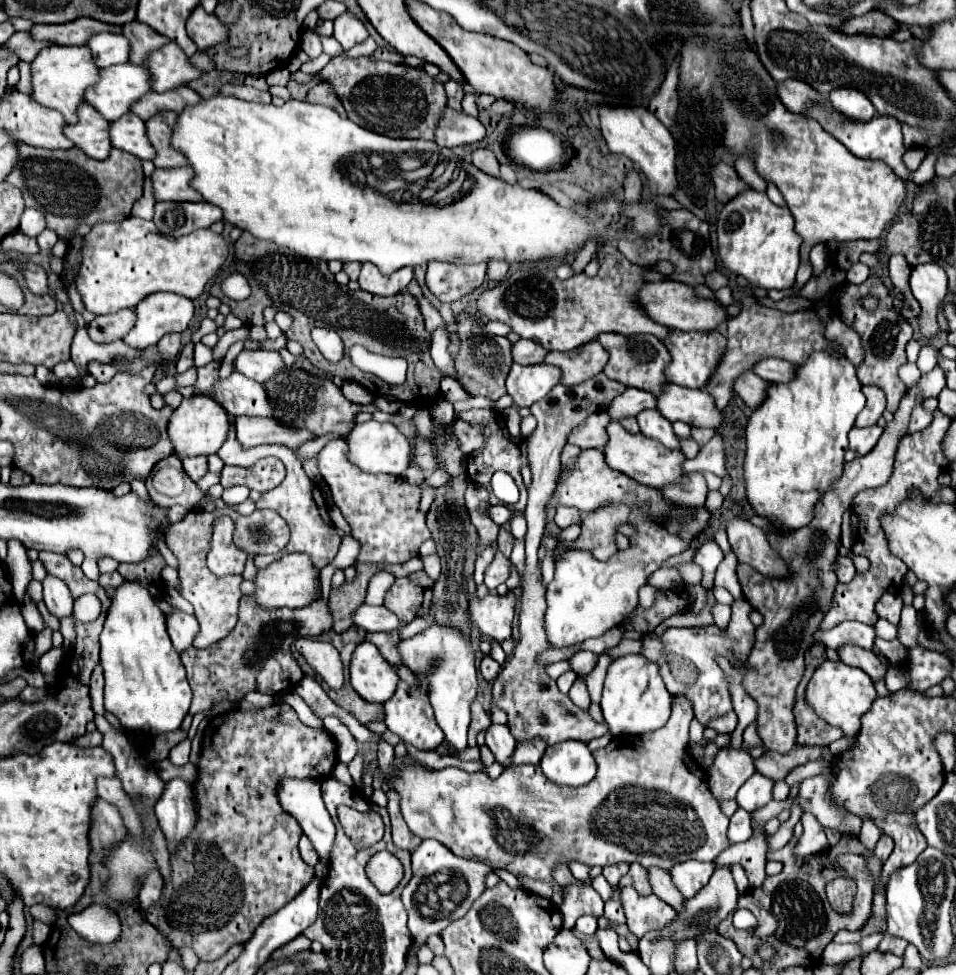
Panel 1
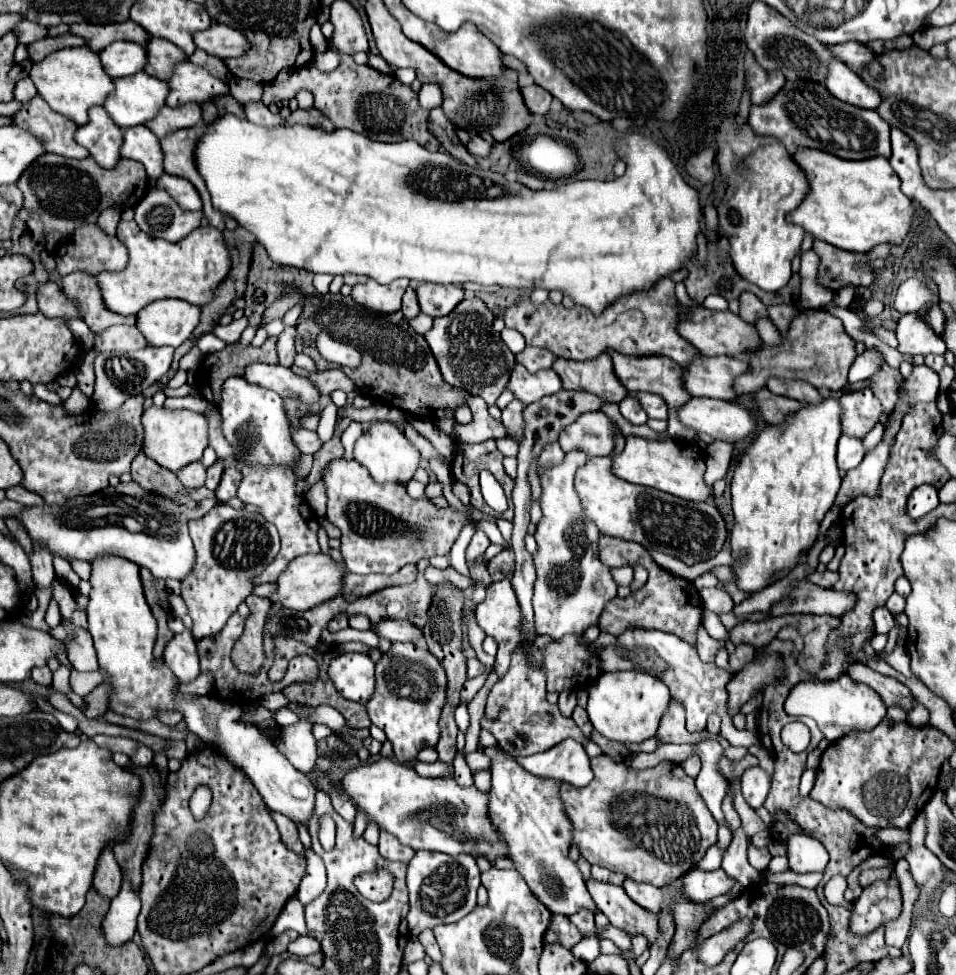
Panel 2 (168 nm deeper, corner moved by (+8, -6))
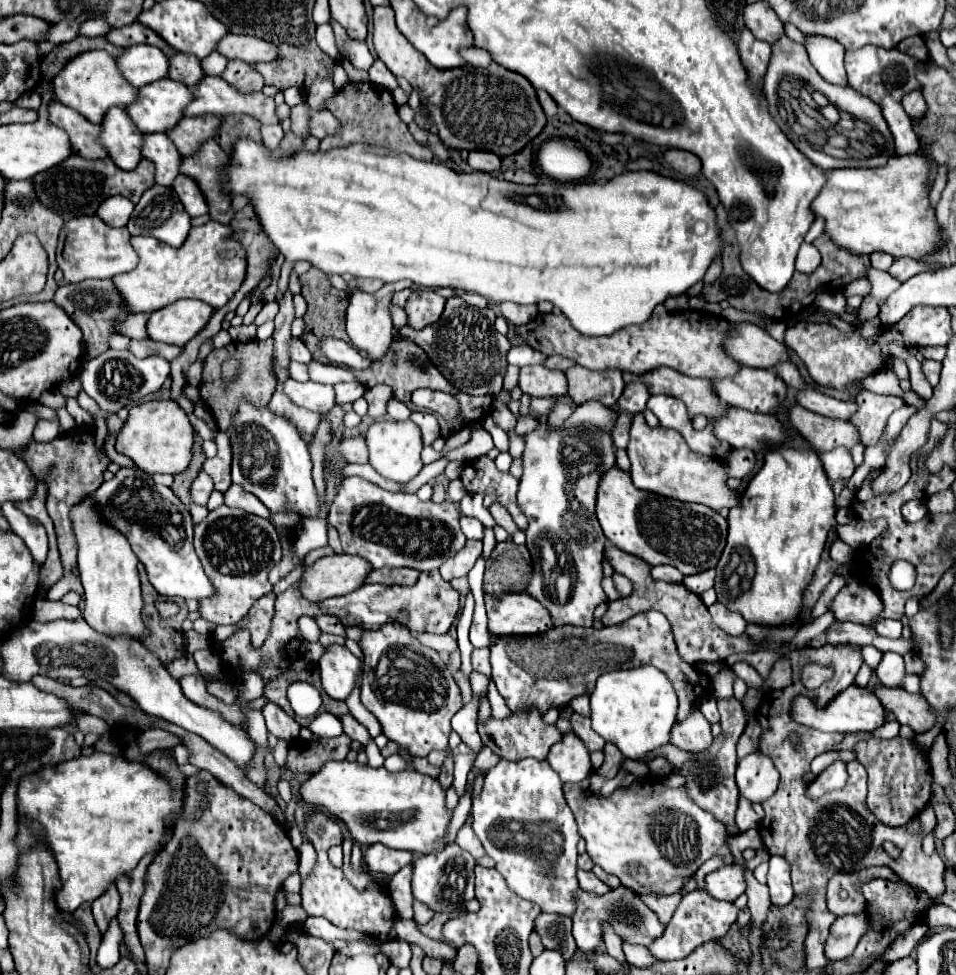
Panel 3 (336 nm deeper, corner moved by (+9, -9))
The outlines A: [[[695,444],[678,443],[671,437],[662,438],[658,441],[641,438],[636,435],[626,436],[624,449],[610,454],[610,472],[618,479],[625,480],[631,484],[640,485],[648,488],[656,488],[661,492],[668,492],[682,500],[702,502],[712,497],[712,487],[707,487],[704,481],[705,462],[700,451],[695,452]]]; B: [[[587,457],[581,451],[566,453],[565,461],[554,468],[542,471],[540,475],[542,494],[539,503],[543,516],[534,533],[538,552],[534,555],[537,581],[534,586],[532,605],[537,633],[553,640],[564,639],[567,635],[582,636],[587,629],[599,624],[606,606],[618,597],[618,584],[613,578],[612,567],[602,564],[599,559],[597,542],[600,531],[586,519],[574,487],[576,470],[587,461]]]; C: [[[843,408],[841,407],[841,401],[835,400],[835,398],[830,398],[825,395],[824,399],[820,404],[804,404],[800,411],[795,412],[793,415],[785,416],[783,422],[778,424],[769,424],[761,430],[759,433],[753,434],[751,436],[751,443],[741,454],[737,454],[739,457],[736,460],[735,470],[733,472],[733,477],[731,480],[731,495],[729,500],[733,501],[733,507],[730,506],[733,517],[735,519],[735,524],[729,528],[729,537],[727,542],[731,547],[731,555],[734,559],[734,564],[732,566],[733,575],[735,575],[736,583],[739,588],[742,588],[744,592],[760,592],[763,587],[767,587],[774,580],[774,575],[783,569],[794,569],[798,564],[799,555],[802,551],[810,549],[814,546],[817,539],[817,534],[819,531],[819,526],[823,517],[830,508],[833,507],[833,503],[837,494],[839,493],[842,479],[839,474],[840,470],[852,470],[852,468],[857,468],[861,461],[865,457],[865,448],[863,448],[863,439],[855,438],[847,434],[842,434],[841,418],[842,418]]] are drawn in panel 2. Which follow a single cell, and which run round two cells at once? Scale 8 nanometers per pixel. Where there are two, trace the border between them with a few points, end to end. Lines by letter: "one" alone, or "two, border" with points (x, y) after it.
A: one
B: one
C: two, border (842, 435), (838, 438), (835, 455), (836, 466), (839, 470)

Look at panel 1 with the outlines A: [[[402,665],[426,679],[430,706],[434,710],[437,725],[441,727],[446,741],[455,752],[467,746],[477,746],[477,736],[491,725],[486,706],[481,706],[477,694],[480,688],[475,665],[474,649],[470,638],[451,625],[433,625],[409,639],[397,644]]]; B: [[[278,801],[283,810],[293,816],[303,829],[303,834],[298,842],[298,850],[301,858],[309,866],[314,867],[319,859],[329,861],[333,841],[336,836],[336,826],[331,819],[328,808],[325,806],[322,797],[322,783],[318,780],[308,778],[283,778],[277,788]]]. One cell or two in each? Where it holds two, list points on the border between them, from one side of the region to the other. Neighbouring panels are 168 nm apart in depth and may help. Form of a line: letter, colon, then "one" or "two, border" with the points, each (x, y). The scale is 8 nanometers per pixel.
A: two, border (478, 697), (469, 704), (470, 720), (466, 739), (468, 745)
B: two, border (303, 833), (308, 837), (314, 850), (320, 857)

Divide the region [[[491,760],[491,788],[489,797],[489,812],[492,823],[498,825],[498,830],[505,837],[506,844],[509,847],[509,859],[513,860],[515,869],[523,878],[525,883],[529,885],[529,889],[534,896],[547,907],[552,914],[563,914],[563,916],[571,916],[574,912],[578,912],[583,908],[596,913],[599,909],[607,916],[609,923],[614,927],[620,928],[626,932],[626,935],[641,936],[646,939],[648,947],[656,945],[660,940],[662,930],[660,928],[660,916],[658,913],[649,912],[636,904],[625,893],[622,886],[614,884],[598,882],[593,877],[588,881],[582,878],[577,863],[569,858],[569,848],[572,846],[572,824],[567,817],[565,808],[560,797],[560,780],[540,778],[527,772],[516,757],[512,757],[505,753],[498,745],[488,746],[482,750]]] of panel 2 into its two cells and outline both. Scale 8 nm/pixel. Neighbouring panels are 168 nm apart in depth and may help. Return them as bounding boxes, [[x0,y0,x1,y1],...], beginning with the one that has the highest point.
[[482,745,596,917],[586,877,660,947]]

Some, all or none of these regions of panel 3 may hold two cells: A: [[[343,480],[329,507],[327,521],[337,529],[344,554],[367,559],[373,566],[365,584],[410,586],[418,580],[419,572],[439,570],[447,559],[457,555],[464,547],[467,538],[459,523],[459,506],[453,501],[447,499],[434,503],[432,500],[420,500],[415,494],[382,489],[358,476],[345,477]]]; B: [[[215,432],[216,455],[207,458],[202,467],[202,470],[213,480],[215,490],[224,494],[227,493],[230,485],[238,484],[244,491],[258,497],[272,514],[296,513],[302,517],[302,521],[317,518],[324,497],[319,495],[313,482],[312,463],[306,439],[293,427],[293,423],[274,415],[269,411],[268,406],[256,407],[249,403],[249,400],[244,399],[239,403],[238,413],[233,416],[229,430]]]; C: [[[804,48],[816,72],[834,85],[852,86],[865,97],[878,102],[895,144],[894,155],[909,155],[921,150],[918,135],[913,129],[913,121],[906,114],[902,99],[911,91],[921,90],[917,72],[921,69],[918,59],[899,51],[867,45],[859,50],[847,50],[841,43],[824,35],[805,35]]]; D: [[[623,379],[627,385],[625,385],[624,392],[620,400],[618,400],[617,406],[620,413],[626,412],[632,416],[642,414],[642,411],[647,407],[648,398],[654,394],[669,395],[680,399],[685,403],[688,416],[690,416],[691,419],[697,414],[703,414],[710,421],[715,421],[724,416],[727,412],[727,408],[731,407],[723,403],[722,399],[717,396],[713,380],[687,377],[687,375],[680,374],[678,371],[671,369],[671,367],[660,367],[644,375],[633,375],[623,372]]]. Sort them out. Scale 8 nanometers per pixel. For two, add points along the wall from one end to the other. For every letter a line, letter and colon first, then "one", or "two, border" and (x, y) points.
A: two, border (373, 569), (394, 566), (412, 567), (419, 571)
B: two, border (228, 431), (232, 454), (230, 478), (233, 483)
C: two, border (847, 50), (844, 53), (843, 67), (846, 81), (849, 85)
D: two, border (627, 384), (631, 380), (639, 380), (648, 388), (651, 394)

